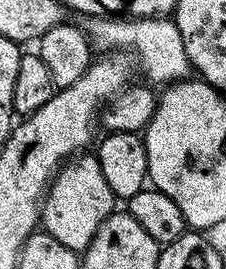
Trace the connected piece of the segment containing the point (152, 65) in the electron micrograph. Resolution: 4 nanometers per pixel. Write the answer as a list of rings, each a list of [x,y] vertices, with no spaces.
[[[95,17],[90,23],[89,35],[96,48],[104,47],[102,50],[107,53],[123,53],[128,50],[126,47],[132,47],[139,54],[139,63],[144,73],[152,79],[152,84],[170,85],[192,74],[193,68],[185,53],[185,41],[181,41],[181,33],[170,18]]]

